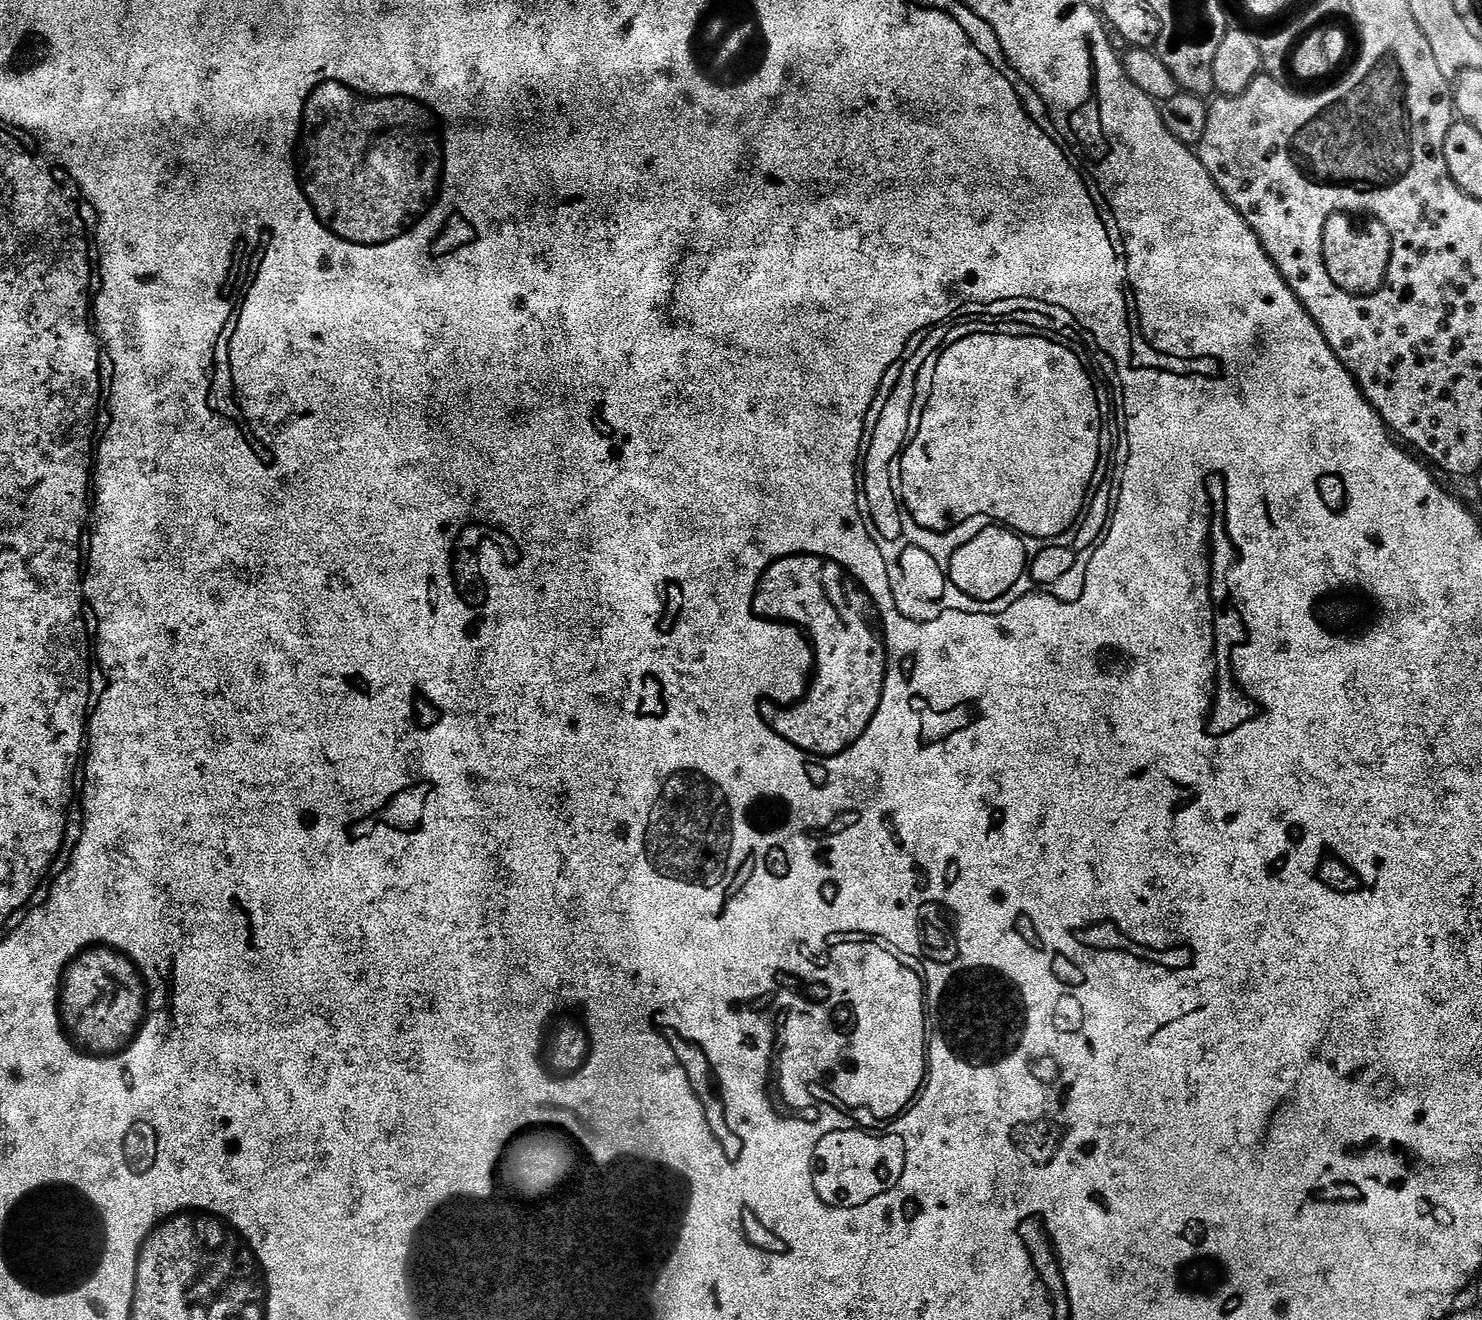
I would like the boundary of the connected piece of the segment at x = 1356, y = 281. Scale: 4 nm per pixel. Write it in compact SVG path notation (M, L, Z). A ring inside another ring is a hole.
M1334 218L1326 228L1326 258L1334 280L1352 292L1382 290L1392 260L1392 236L1374 220Z

